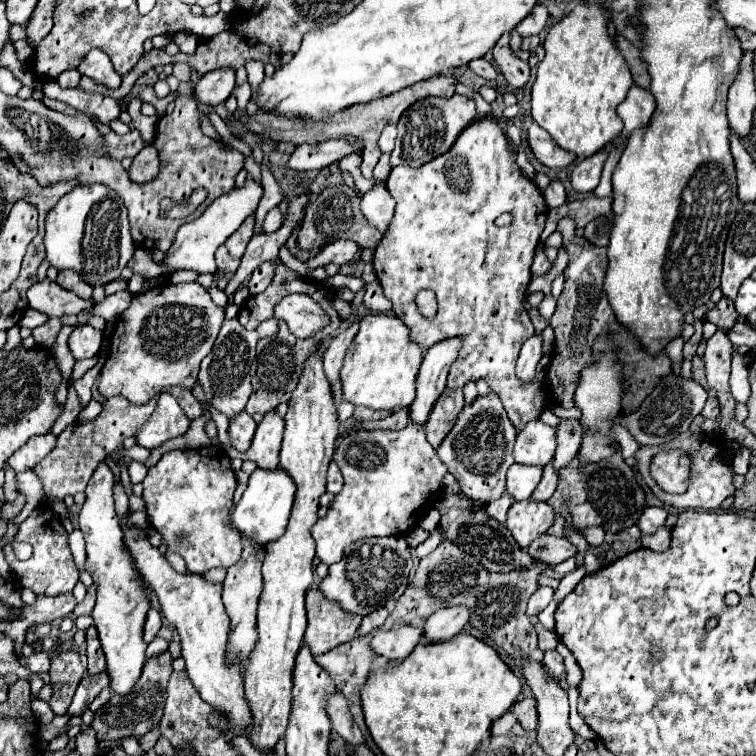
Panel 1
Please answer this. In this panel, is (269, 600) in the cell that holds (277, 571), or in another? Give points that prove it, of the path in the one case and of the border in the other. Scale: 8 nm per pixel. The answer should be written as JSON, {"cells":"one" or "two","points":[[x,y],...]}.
{"cells":"one","points":[[273,586]]}

